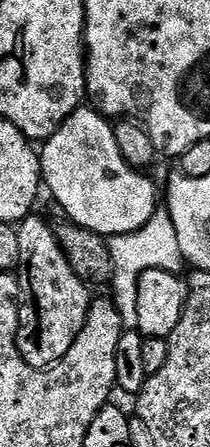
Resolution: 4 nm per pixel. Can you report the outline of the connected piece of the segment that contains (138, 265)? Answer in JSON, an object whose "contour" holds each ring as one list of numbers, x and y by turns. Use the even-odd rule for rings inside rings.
{"contour":[[157,208,154,217,142,229,135,230,134,233,111,236,108,248,110,249,111,260,114,261,110,297,118,306,124,325,134,327,138,321,137,285,142,273,154,268,178,273,182,271,182,265,184,266,178,233,175,232,173,219,170,217,167,208]]}

